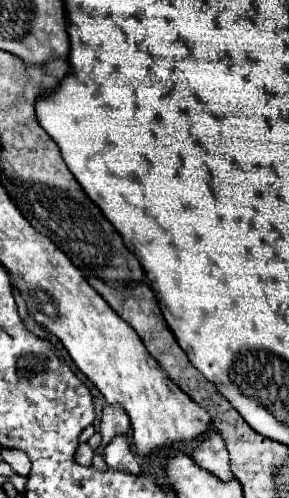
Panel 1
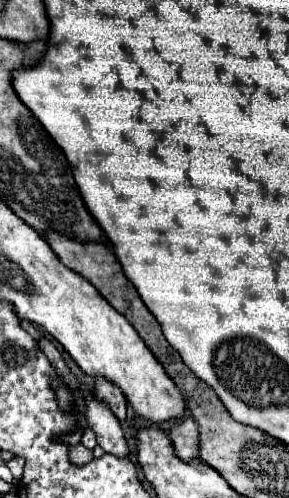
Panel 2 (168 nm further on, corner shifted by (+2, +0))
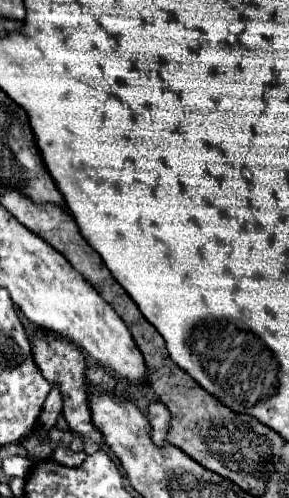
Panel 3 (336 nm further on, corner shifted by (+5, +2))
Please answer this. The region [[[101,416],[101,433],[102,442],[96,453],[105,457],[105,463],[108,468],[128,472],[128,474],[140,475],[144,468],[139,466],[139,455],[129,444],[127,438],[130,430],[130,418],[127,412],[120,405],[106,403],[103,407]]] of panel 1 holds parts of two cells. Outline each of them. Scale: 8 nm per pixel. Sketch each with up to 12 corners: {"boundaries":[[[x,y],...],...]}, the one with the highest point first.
{"boundaries":[[[106,403],[99,428],[102,442],[96,453],[114,436],[127,435],[130,418],[122,406]],[[119,434],[104,448],[108,468],[140,475],[139,455]]]}

